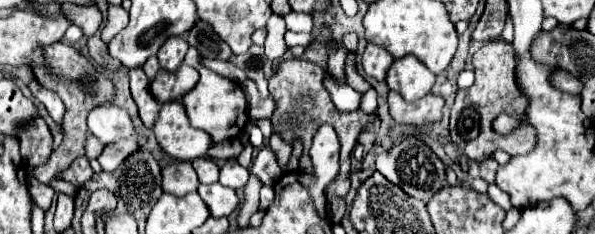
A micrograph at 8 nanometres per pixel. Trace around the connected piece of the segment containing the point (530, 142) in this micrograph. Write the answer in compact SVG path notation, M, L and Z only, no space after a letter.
M502 39L486 43L482 49L478 49L472 55L472 65L476 73L476 81L472 87L462 89L456 93L456 101L450 115L450 137L452 141L474 161L484 161L492 157L496 149L504 149L508 155L526 155L532 151L536 143L536 131L530 125L524 125L522 129L516 129L512 135L502 137L494 133L492 121L498 113L522 113L528 105L528 99L520 93L516 85L516 57L512 45L504 43Z

